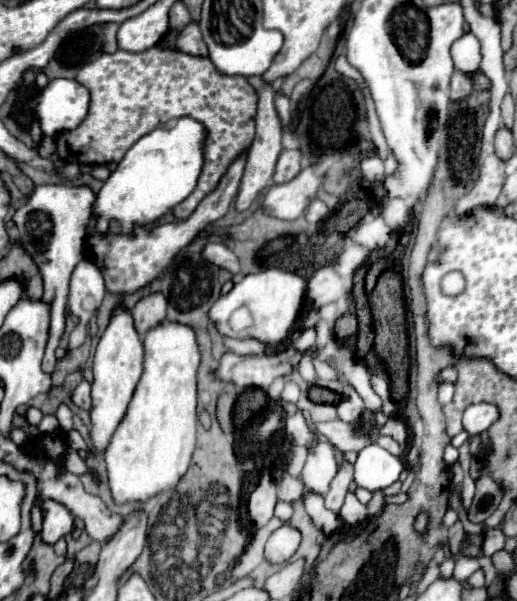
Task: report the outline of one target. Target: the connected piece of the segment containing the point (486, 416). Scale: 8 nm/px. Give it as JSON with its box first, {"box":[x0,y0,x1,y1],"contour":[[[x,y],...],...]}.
{"box":[464,403,498,437],"contour":[[[478,403],[478,405],[470,405],[464,411],[464,429],[474,437],[474,435],[482,435],[484,431],[488,431],[488,427],[498,419],[498,409],[496,405],[488,405],[488,403]]]}

